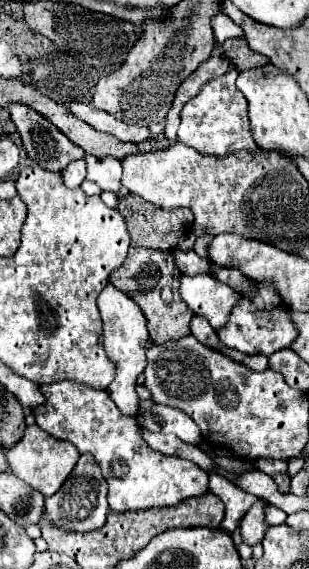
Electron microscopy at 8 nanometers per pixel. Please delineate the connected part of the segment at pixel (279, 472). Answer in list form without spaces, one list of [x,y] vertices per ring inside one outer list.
[[[259,458],[259,460],[249,460],[257,470],[267,472],[279,486],[279,492],[289,494],[289,472],[287,472],[287,462],[285,460],[273,460],[273,458]]]

